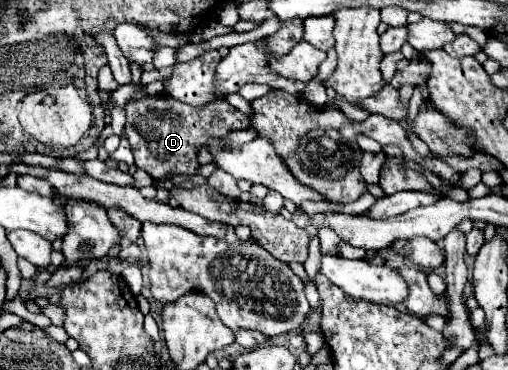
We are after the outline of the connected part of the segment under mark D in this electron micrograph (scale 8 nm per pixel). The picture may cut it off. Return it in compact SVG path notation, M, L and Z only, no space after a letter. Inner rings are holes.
M145 95L141 99L131 99L125 105L125 129L123 135L129 141L129 147L135 155L137 169L143 169L153 179L163 179L165 175L195 175L199 169L197 151L203 147L205 139L217 135L229 135L237 129L249 127L249 117L229 105L225 99L217 99L213 103L213 115L205 115L199 107L185 105L181 101L169 99L165 95ZM199 113L199 115L197 115Z

